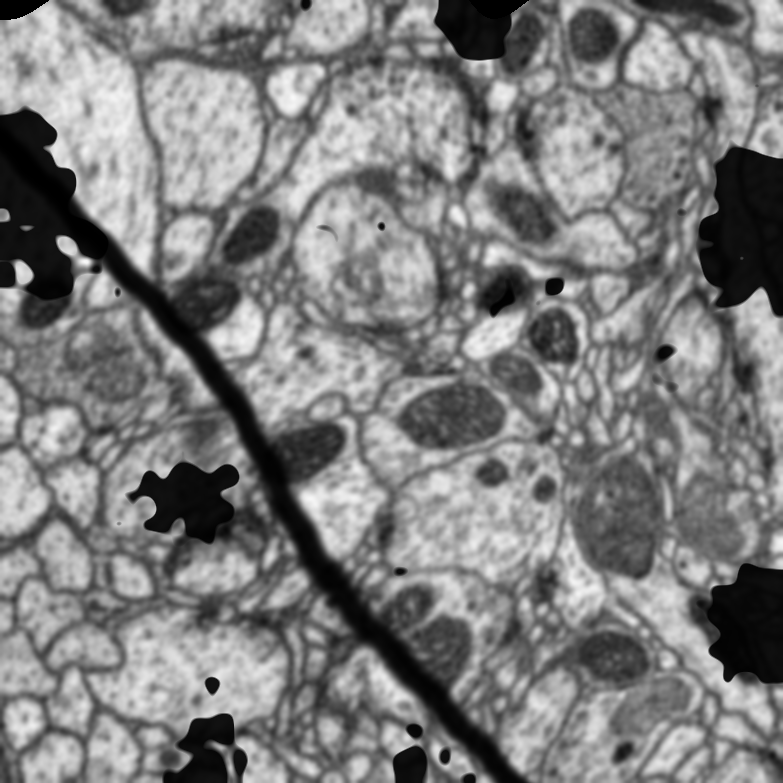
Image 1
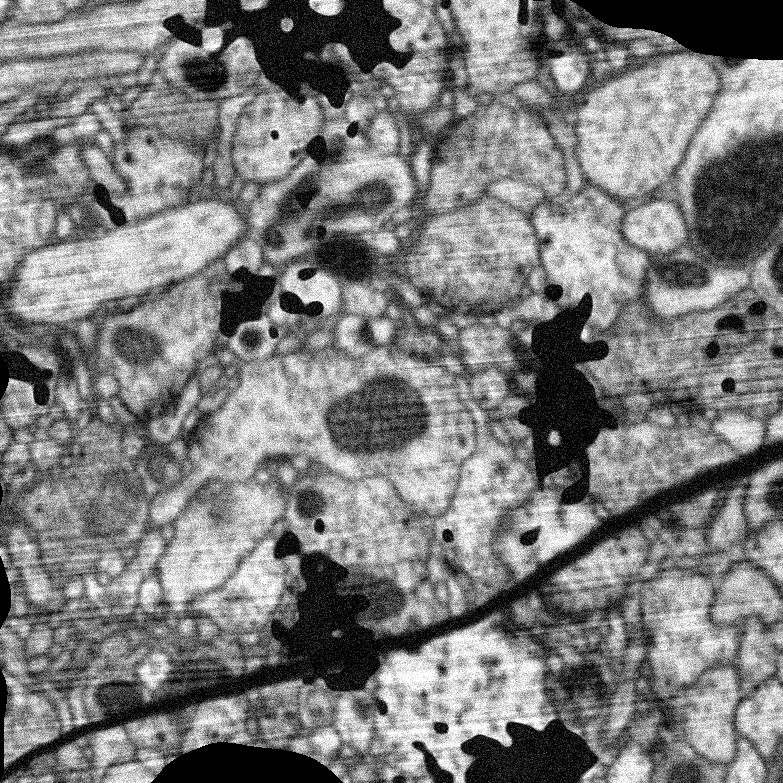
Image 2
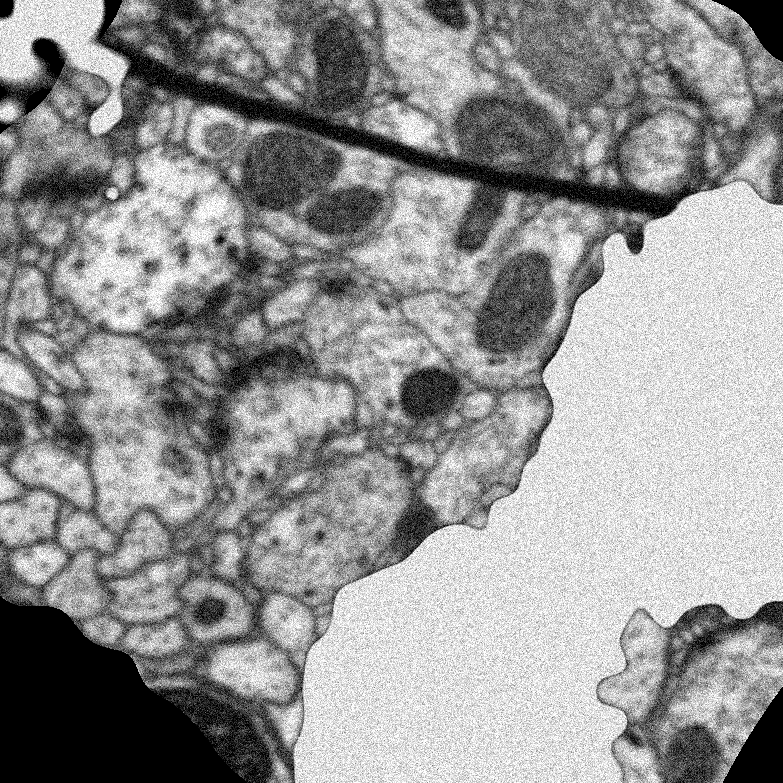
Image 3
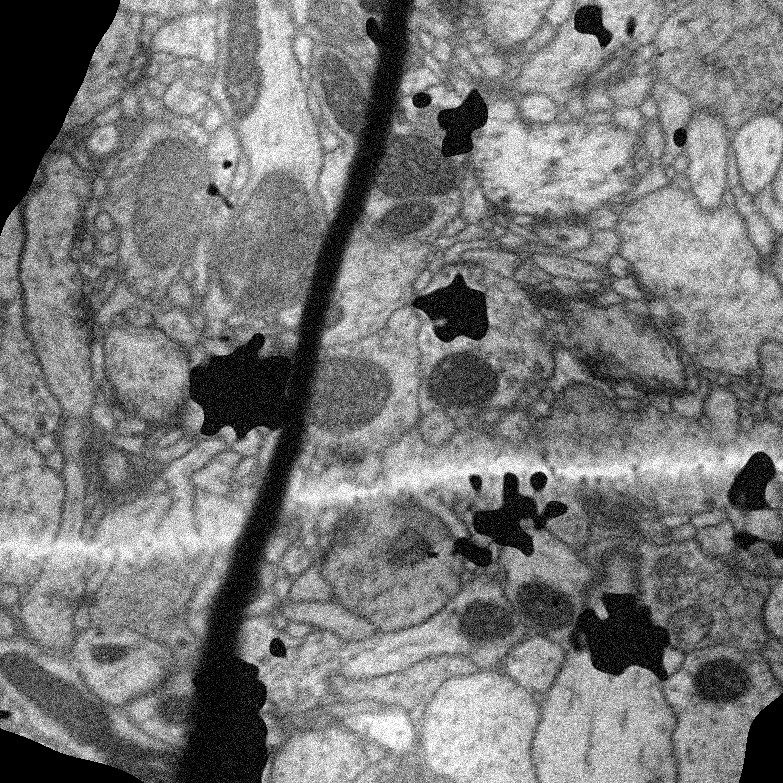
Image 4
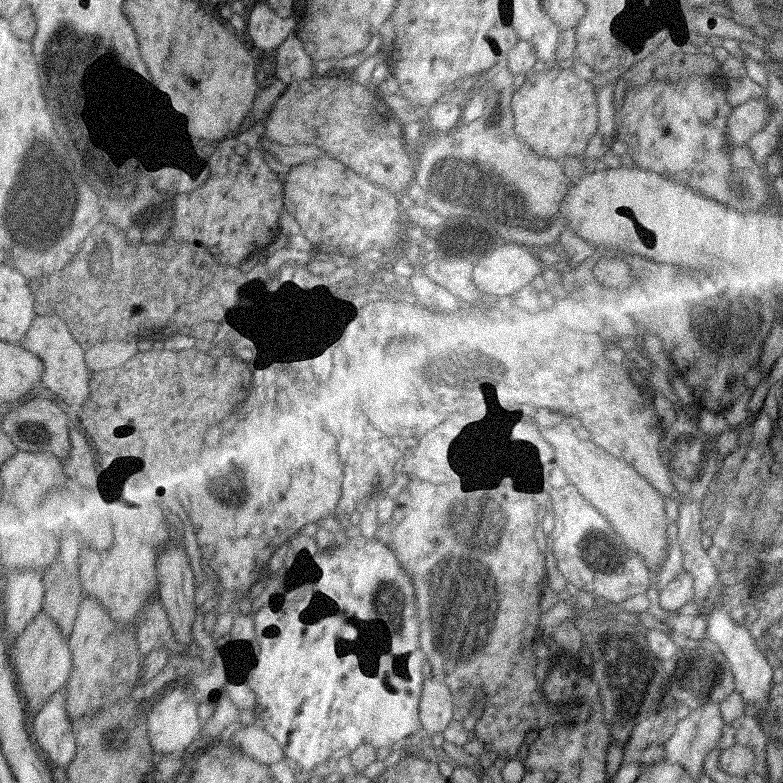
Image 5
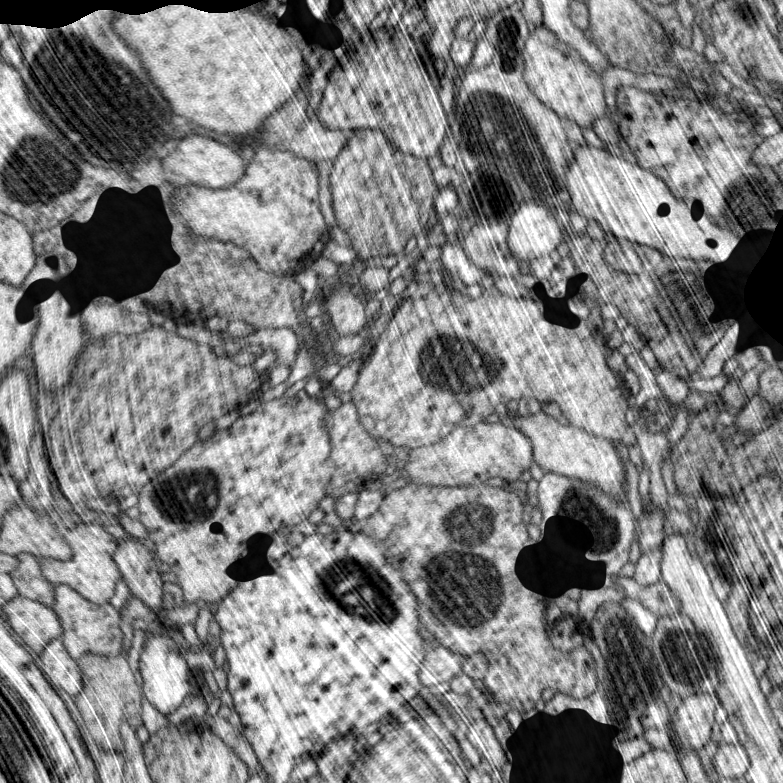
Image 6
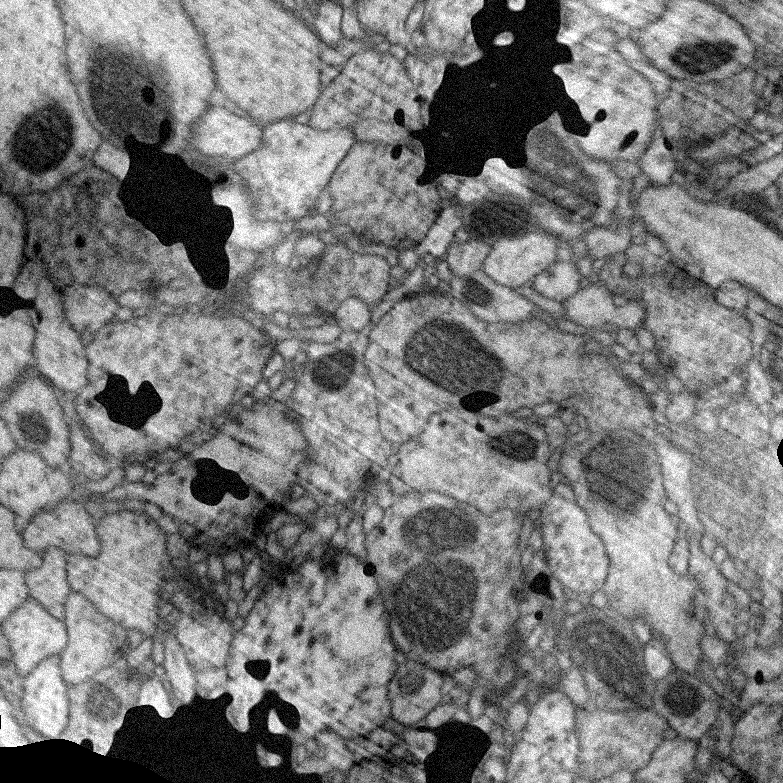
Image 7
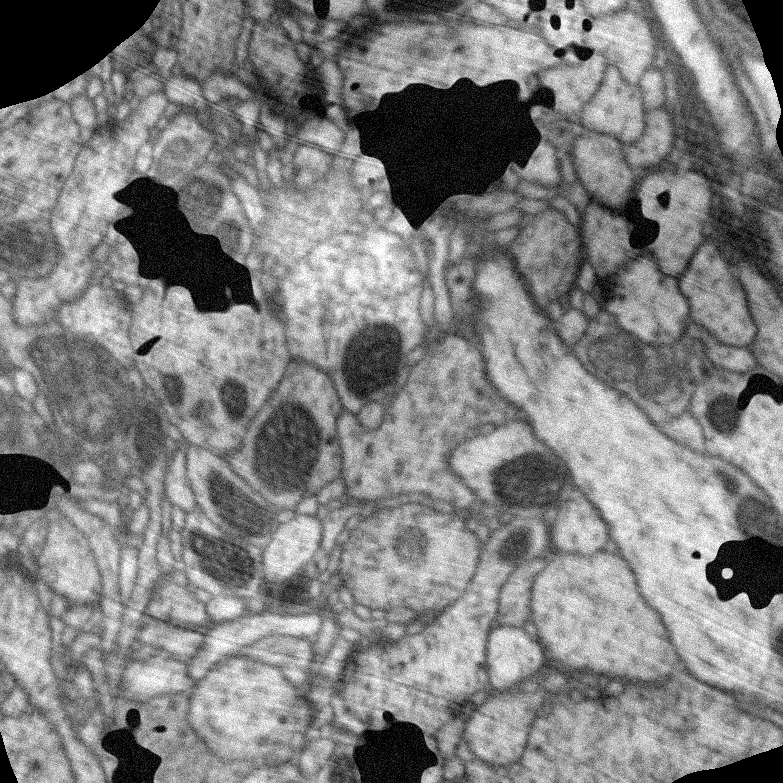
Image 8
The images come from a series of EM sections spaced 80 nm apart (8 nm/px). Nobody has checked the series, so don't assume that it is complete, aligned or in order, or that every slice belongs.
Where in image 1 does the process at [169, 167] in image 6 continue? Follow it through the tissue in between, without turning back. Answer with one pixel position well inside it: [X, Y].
[188, 243]

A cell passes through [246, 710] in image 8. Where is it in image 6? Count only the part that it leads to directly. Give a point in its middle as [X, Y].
[558, 76]

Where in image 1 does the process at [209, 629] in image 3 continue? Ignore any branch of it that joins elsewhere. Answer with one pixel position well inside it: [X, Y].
[68, 562]

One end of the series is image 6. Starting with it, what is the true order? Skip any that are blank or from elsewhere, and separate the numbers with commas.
6, 5, 2, 7, 3, 4, 1, 8

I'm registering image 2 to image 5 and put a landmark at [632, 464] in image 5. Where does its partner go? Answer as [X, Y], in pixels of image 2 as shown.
[217, 492]

